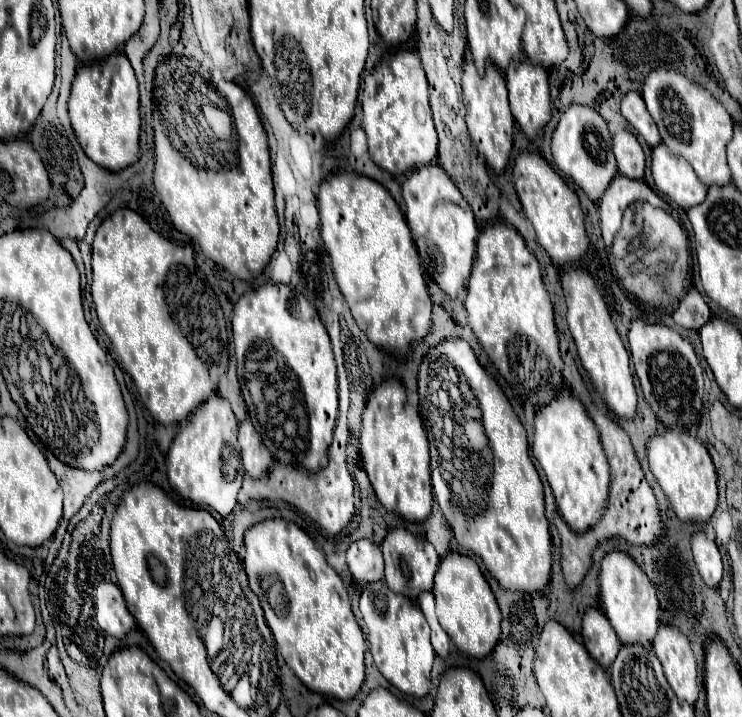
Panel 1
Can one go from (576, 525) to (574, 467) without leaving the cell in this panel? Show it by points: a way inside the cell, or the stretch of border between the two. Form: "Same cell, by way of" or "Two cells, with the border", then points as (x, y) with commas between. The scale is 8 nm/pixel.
Same cell, by way of (577, 524)

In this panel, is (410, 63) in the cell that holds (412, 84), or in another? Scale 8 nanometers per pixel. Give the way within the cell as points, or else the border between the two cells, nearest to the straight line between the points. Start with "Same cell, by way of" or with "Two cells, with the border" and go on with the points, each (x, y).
Same cell, by way of (414, 74)

